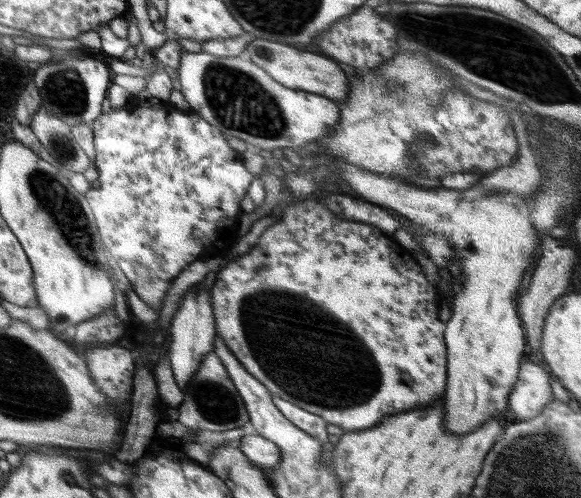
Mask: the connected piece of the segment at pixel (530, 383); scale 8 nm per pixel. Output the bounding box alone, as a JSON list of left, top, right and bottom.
[508,362,552,420]

